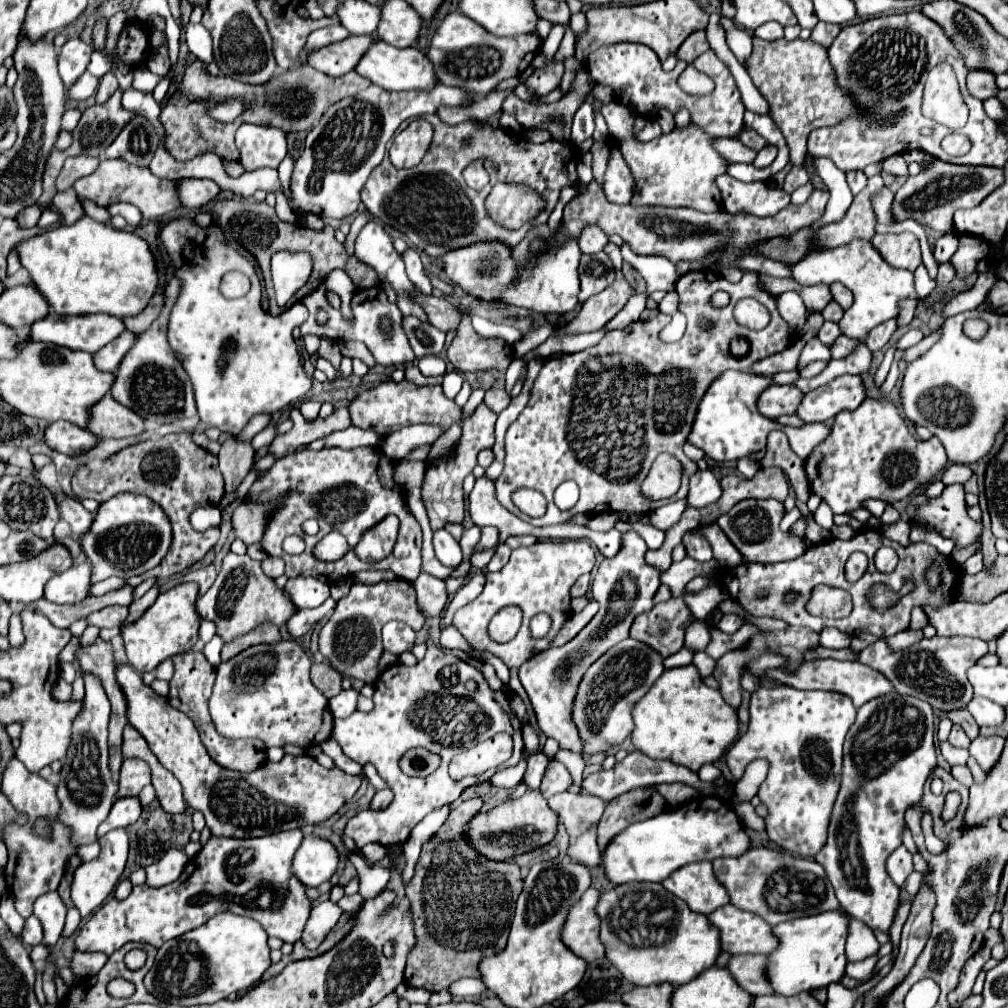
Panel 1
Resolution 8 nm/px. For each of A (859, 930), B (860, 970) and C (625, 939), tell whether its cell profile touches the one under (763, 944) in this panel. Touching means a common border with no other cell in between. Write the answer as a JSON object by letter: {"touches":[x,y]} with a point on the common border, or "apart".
{"A":"apart","B":"apart","C":{"touches":[716,929]}}

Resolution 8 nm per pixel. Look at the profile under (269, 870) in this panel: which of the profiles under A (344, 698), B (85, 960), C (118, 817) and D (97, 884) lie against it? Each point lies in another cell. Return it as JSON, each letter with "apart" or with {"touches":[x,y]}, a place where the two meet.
{"A":"apart","B":{"touches":[93,951]},"C":"apart","D":{"touches":[95,910]}}

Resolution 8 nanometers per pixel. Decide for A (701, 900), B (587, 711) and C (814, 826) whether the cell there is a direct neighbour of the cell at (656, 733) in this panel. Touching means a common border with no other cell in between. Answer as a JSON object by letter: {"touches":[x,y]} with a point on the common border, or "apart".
{"A":"apart","B":{"touches":[641,698]},"C":{"touches":[731,744]}}

